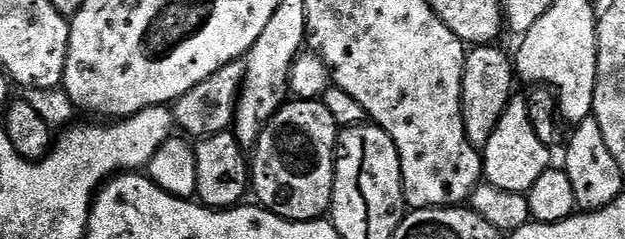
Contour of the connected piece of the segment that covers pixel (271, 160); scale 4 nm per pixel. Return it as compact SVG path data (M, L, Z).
M295 98L283 103L282 108L268 121L264 133L260 133L258 144L252 148L250 174L253 194L258 194L257 202L281 219L291 219L297 223L323 218L330 210L334 192L334 157L338 149L339 130L332 113L328 113L326 106L318 99Z

